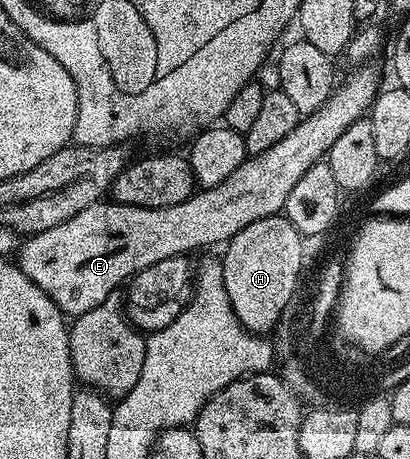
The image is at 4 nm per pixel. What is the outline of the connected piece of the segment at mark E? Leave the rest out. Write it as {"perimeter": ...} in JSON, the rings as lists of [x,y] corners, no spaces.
{"perimeter":[[[361,66],[358,72],[353,72],[349,80],[340,81],[339,87],[329,97],[328,102],[321,107],[318,112],[308,113],[300,124],[287,134],[287,138],[282,138],[280,142],[275,142],[271,150],[252,153],[219,186],[201,188],[194,191],[192,196],[188,196],[179,206],[163,206],[162,208],[144,208],[143,206],[127,206],[116,202],[98,202],[87,206],[87,210],[79,210],[75,218],[67,218],[67,222],[59,222],[59,226],[51,226],[51,230],[37,232],[34,236],[28,237],[19,248],[19,267],[59,310],[65,313],[66,317],[76,318],[87,314],[87,310],[95,310],[105,300],[114,295],[117,287],[132,280],[135,274],[147,270],[155,262],[163,262],[172,256],[183,256],[193,254],[196,248],[205,248],[208,244],[224,245],[232,236],[239,234],[243,226],[251,226],[251,222],[259,222],[259,218],[276,216],[282,211],[287,202],[287,194],[291,194],[295,182],[311,170],[311,166],[318,163],[328,153],[329,148],[351,126],[351,122],[362,119],[373,106],[379,85],[377,85],[377,72],[373,68]]]}

